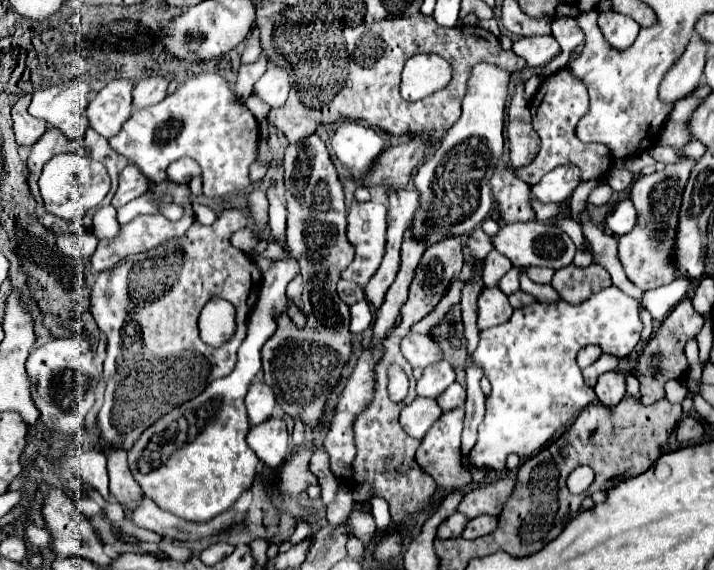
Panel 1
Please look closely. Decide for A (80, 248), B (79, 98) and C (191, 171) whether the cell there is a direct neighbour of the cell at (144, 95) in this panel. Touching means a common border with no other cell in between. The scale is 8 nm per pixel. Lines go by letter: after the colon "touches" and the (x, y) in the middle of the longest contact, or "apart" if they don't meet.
A: apart
B: apart
C: apart

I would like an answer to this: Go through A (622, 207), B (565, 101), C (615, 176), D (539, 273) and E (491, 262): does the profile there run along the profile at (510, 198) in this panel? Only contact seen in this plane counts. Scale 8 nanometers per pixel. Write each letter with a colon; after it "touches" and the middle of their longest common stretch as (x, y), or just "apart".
A: apart
B: touches (521, 178)
C: apart
D: apart
E: apart

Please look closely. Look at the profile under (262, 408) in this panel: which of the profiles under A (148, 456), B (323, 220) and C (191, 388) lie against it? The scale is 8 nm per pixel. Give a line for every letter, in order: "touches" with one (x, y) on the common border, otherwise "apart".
A: touches (246, 406)
B: touches (272, 391)
C: apart

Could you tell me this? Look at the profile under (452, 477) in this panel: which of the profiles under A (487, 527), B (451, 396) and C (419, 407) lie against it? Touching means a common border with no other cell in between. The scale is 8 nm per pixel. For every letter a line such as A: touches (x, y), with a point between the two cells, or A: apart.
A: apart
B: touches (454, 408)
C: touches (431, 425)

